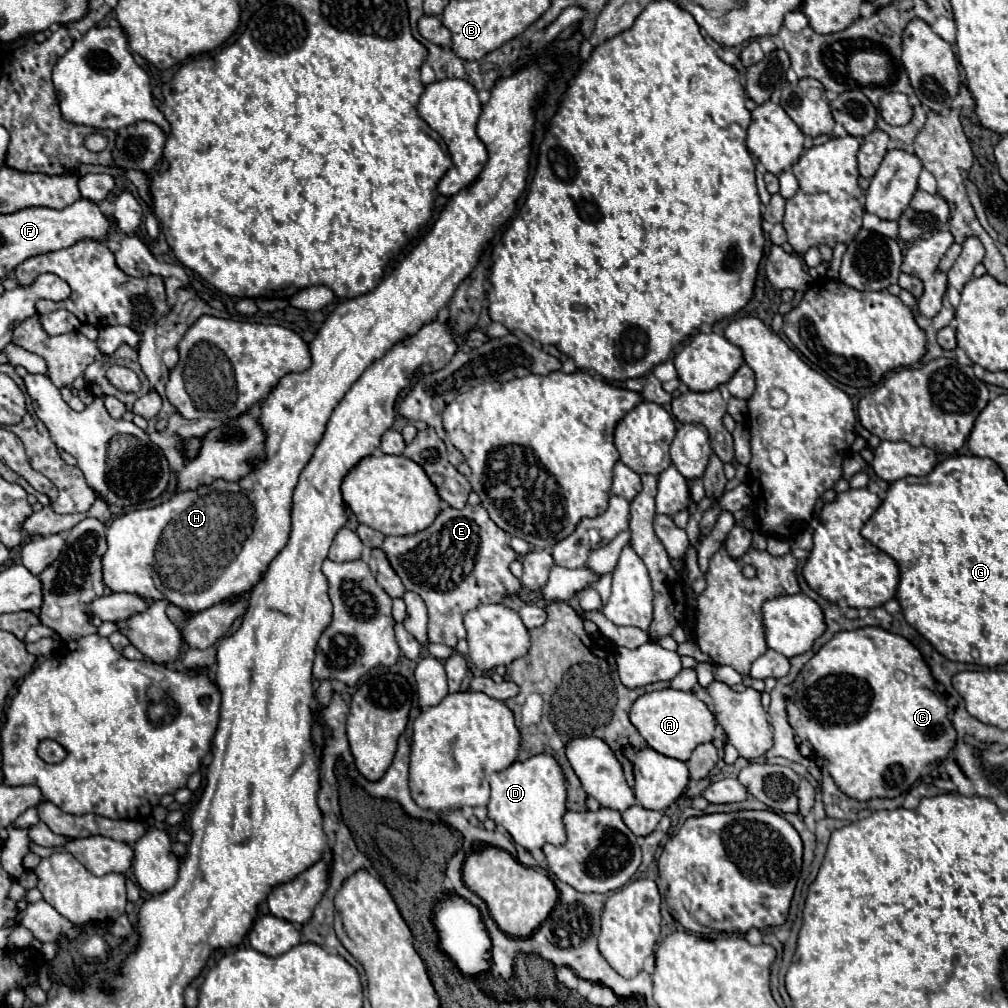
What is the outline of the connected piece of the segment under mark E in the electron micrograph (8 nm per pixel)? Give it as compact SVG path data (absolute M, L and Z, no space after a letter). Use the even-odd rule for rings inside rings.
M445 502L439 504L439 514L433 520L431 526L427 526L421 532L409 534L409 536L385 536L381 550L385 558L389 560L395 574L401 578L403 586L411 592L417 592L427 610L429 610L429 642L439 642L445 646L455 648L457 640L465 638L465 626L463 616L477 608L479 604L503 604L509 598L519 596L523 590L519 578L515 578L509 570L509 564L517 558L513 548L509 546L511 536L503 532L485 512L481 504L471 506L467 504L463 510L451 508Z

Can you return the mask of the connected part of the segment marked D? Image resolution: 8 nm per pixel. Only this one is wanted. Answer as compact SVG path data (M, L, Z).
M537 754L491 776L491 800L487 804L487 814L527 850L541 848L547 842L559 846L567 838L563 828L563 814L567 810L565 798L567 792L561 766L553 756Z

